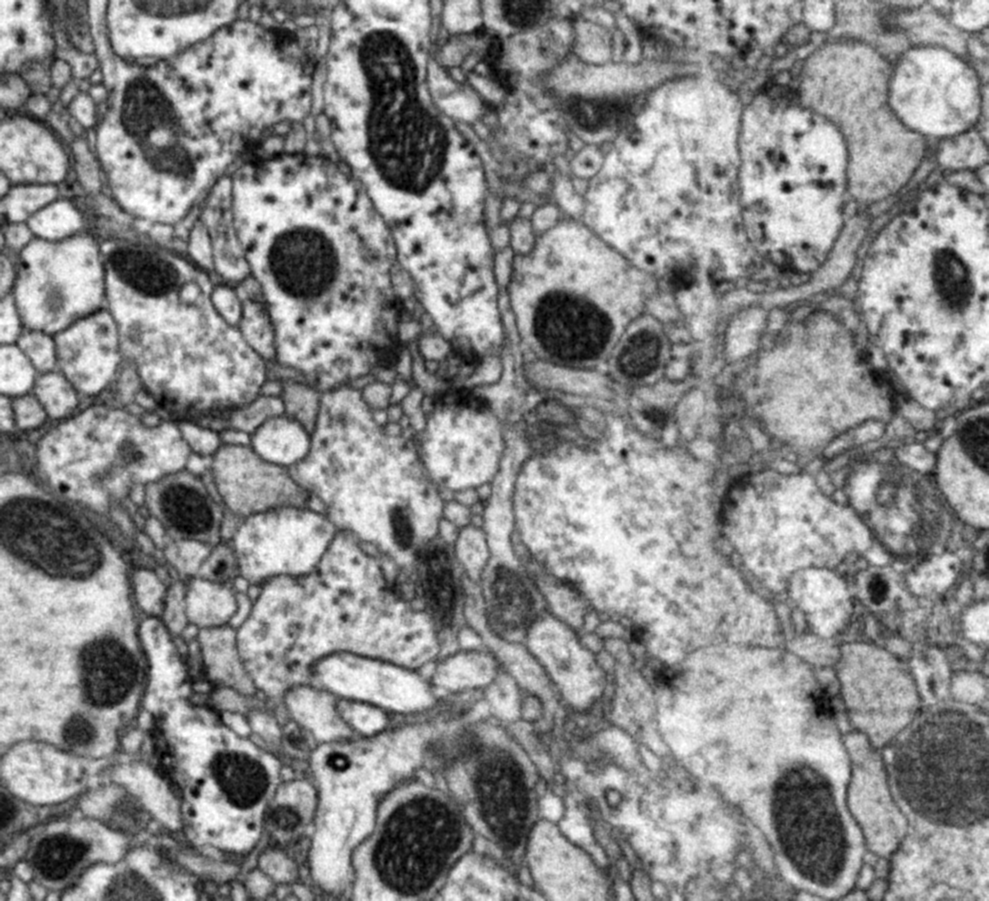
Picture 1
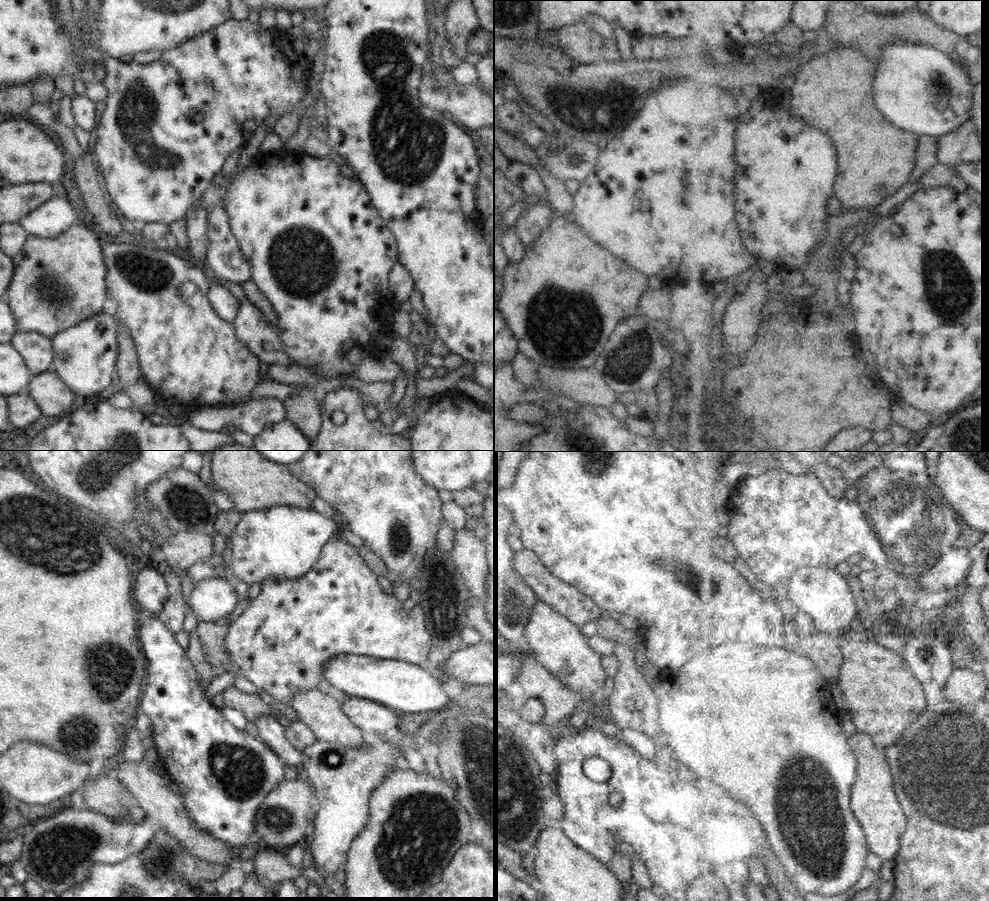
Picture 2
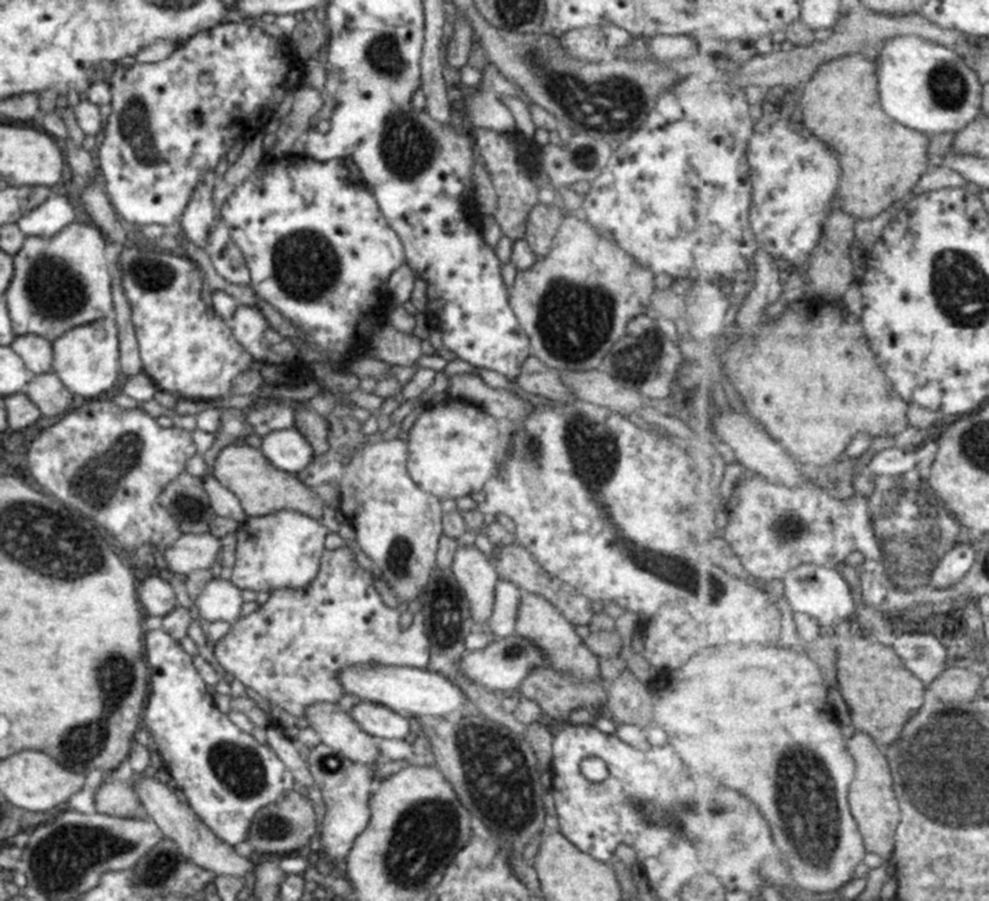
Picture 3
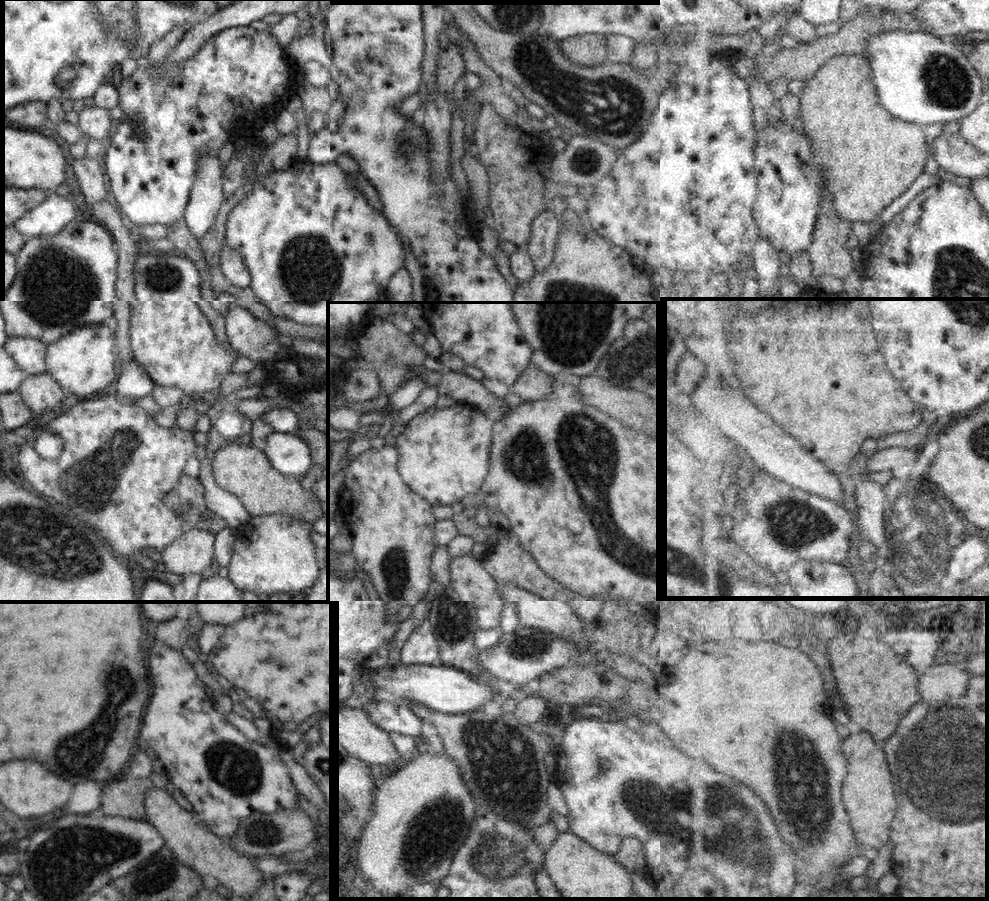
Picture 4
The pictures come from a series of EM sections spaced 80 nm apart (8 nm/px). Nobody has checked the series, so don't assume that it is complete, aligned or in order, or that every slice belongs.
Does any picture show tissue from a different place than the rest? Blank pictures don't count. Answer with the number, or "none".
none

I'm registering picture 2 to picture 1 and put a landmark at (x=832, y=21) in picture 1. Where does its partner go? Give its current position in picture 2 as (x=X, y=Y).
(x=823, y=21)

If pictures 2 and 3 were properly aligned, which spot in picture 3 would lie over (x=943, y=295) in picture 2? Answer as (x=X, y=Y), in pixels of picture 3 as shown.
(x=952, y=295)

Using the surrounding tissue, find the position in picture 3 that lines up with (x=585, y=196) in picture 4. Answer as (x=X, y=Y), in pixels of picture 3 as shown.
(x=585, y=192)

